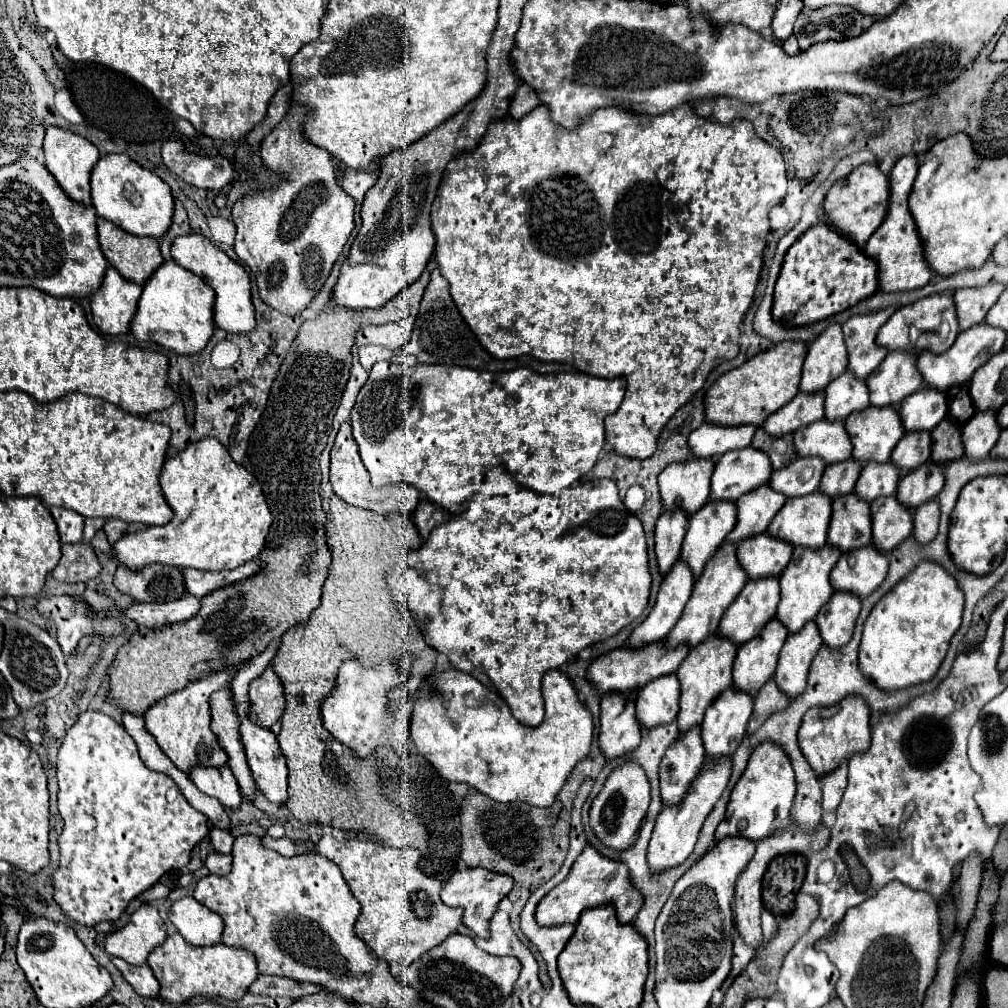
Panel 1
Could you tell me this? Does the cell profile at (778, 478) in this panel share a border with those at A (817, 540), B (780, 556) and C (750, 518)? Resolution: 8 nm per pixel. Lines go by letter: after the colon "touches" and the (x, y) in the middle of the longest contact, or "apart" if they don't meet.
A: touches (801, 496)
B: apart
C: touches (776, 491)

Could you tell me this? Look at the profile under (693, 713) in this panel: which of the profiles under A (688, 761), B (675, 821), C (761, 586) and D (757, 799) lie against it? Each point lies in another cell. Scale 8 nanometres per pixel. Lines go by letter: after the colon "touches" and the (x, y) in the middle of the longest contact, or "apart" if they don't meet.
A: touches (689, 730)
B: apart
C: touches (727, 639)
D: apart

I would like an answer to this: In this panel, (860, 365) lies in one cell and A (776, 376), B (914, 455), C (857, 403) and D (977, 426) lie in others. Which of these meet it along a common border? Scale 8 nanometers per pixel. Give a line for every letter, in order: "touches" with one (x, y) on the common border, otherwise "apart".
A: apart
B: apart
C: touches (853, 376)
D: apart

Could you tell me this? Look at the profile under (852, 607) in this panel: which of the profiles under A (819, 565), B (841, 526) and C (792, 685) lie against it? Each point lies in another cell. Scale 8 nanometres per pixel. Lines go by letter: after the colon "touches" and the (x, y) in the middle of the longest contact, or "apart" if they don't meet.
A: touches (822, 607)
B: apart
C: touches (818, 632)

